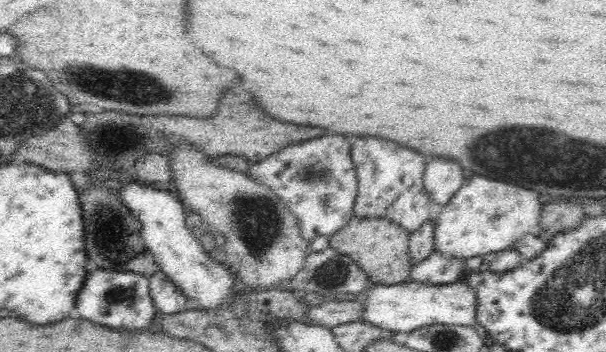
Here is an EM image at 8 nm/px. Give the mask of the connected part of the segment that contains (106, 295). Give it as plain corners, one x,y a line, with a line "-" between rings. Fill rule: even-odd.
100,268
93,273
87,273
84,289
78,295
76,309
88,321
94,321
94,323
100,323
100,325
106,325
106,327
112,327
112,329
116,329
116,327
132,327
132,331
144,331
154,319
159,319
162,315
150,295
149,278
144,277
141,273
115,272

